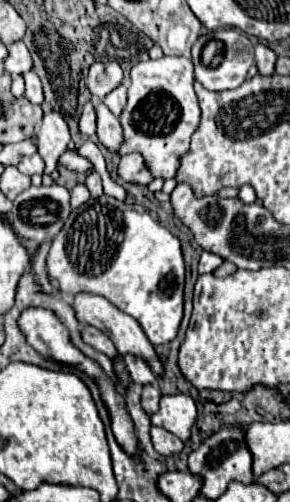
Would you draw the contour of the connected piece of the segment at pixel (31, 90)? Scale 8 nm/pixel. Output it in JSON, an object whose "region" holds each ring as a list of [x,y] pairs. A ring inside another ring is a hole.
{"region":[[[34,70],[26,72],[24,74],[24,80],[26,80],[26,98],[32,102],[32,104],[42,104],[44,102],[44,92],[42,92],[42,82],[38,78],[38,74]]]}

